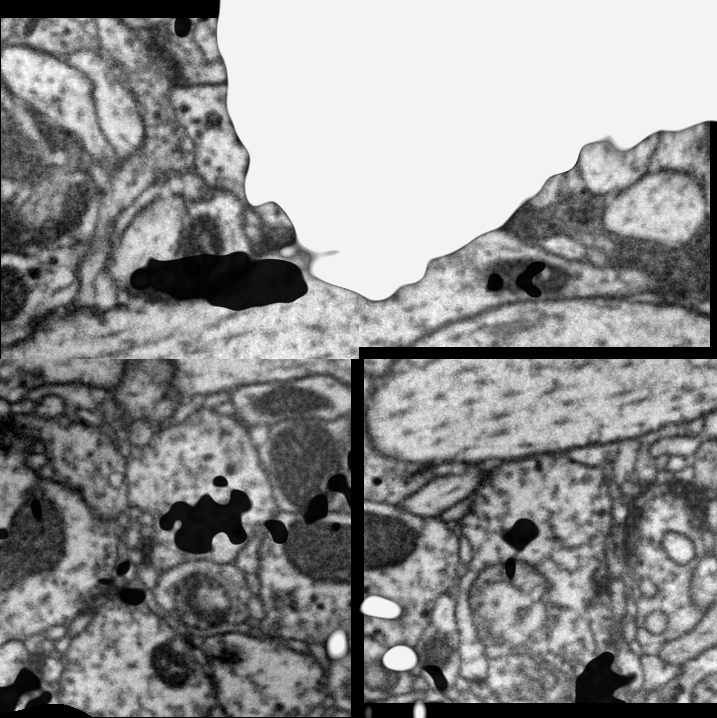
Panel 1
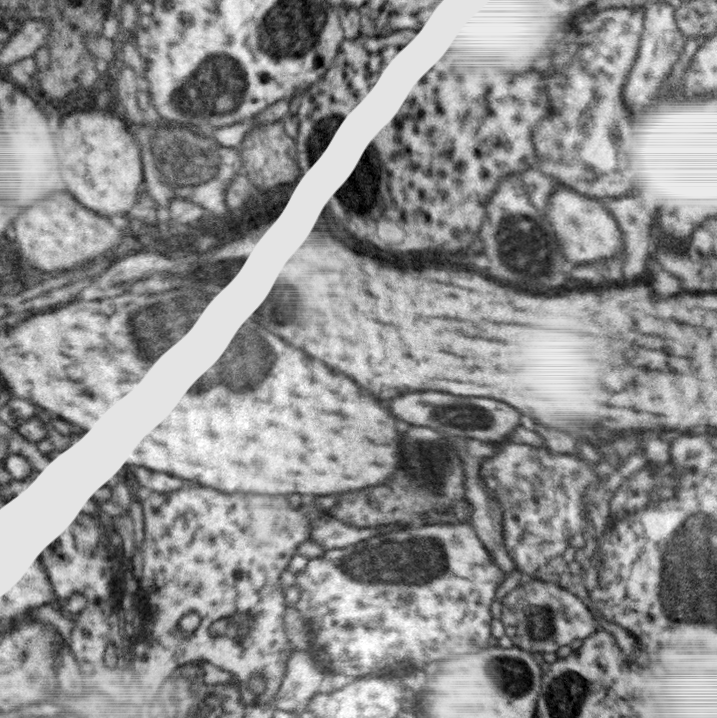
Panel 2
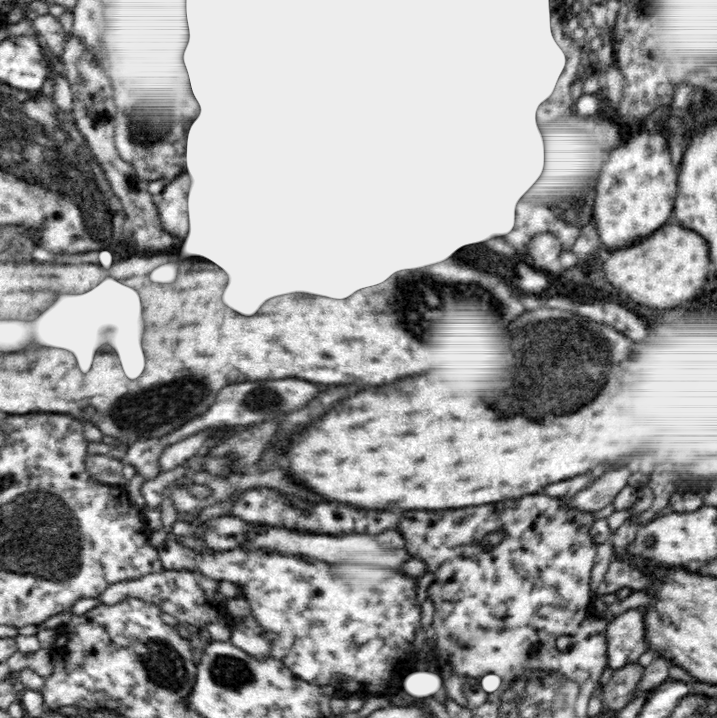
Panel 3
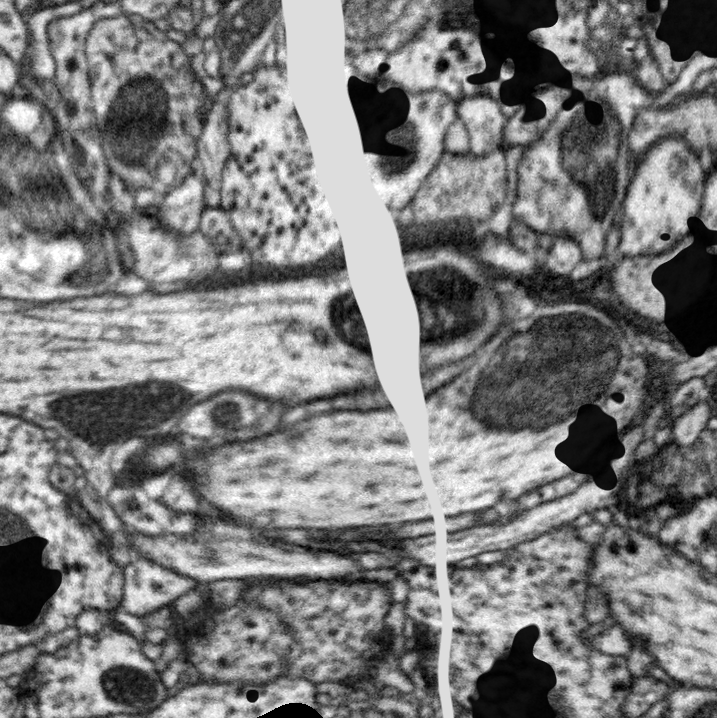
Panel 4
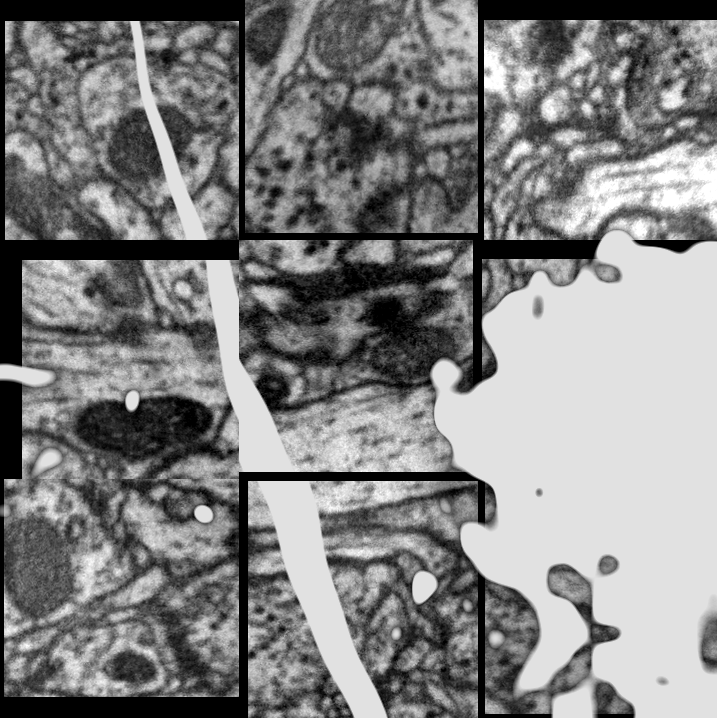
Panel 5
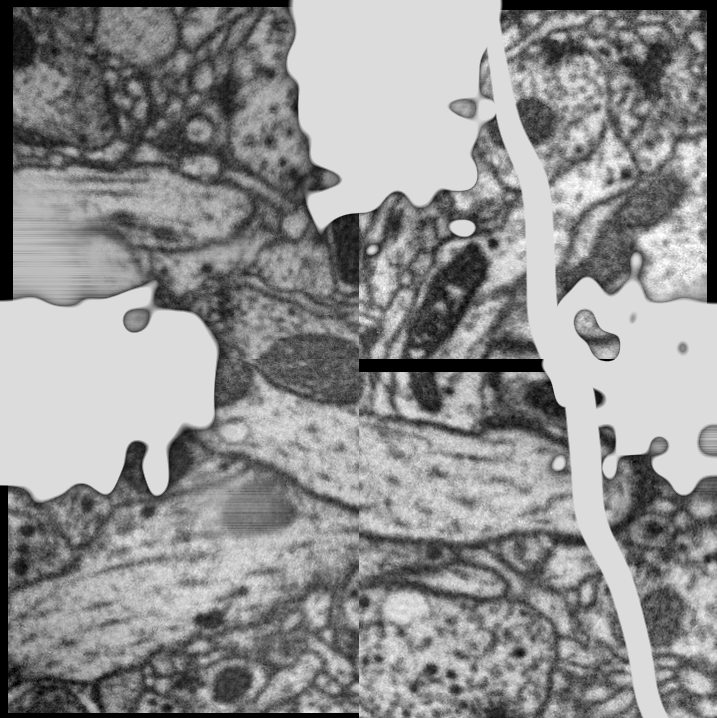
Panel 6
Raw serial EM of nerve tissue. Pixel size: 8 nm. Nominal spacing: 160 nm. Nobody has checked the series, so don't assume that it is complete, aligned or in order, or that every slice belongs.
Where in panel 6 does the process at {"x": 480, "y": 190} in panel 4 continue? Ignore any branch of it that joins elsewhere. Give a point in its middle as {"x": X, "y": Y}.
{"x": 308, "y": 266}

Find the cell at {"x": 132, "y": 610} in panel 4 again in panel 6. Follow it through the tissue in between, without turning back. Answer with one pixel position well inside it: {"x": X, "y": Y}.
{"x": 569, "y": 650}

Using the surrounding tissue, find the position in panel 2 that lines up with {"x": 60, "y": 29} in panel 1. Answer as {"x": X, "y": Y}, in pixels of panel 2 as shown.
{"x": 687, "y": 9}

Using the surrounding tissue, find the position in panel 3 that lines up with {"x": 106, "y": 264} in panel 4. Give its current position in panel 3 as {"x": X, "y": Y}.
{"x": 130, "y": 236}

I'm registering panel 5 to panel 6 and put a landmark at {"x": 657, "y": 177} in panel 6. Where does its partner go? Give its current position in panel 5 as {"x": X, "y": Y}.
{"x": 46, "y": 200}

